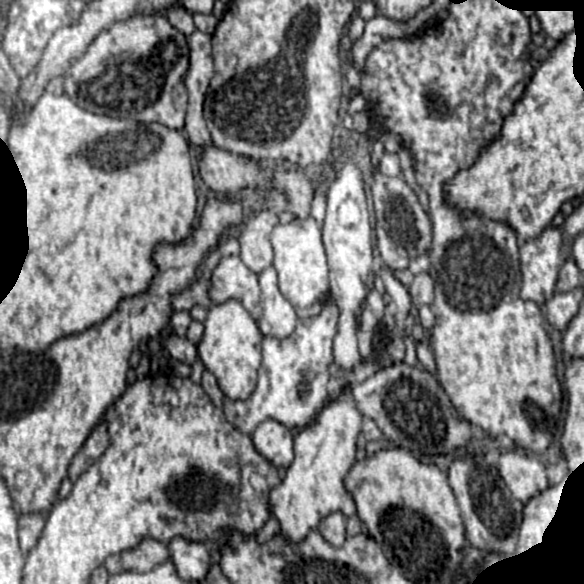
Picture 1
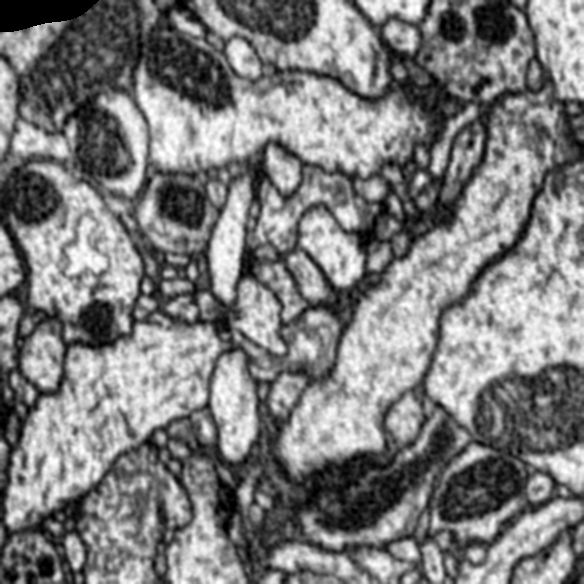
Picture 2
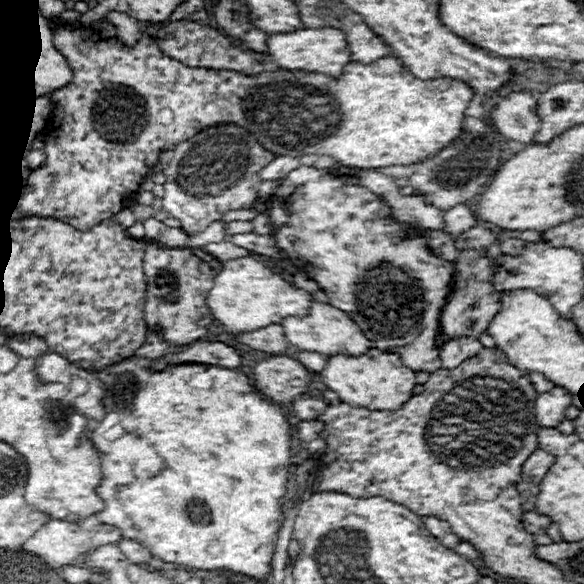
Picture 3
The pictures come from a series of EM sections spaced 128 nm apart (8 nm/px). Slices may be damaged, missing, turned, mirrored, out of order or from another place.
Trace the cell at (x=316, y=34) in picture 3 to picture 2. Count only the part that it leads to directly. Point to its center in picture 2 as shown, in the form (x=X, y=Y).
(x=40, y=358)

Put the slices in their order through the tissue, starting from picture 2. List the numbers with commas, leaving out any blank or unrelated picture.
2, 1, 3

